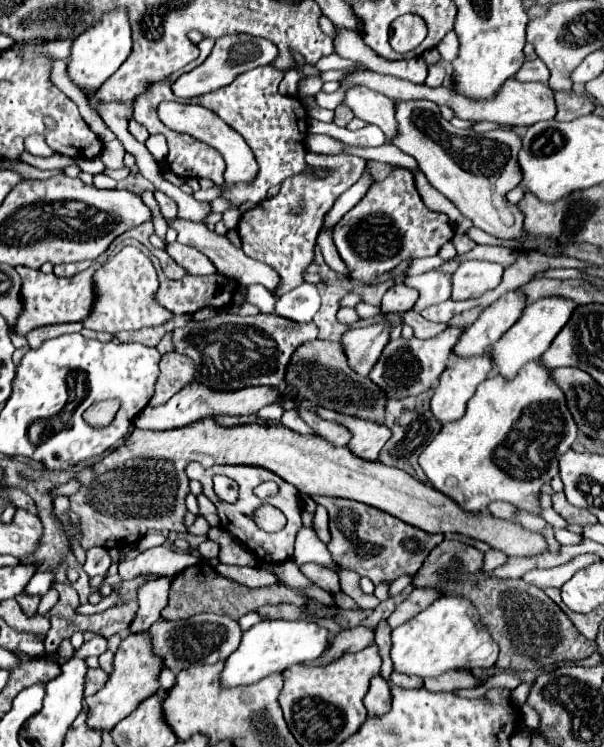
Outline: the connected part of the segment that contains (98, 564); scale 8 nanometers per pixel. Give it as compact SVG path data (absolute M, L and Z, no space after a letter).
M93 547L89 549L86 558L83 570L90 578L97 575L105 575L112 563L108 549L104 547Z

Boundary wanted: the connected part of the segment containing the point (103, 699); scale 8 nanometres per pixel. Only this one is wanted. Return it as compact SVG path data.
M138 633L138 635L126 635L114 653L112 659L112 673L108 675L106 685L96 693L84 699L86 709L88 709L88 719L86 725L96 731L106 731L108 727L114 727L118 721L122 721L126 715L130 715L140 701L146 697L154 695L158 691L158 671L162 669L160 659L152 653L150 643L148 643L148 633Z

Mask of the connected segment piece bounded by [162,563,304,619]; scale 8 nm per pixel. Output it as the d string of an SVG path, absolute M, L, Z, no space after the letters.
M198 563L194 567L180 571L180 575L172 579L168 605L162 609L162 617L164 619L188 619L196 613L215 613L232 617L232 619L240 619L242 615L256 611L262 605L280 605L280 603L294 603L302 607L304 599L282 583L274 583L272 587L264 587L264 589L250 589L242 583L222 577L220 573L216 573L216 569L210 563Z

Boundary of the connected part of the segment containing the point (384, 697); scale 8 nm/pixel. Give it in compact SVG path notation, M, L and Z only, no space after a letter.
M374 677L370 683L370 691L364 697L364 707L370 717L380 717L392 707L392 695L390 687L382 677Z

